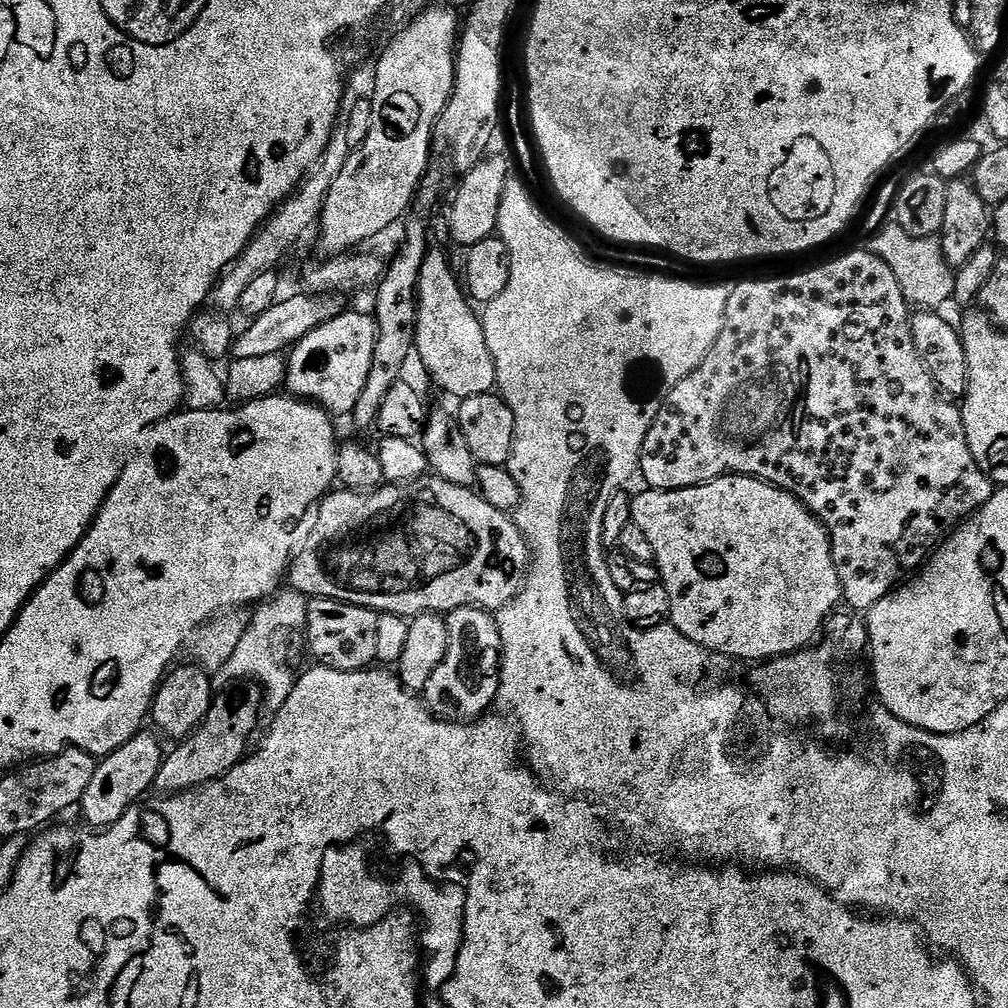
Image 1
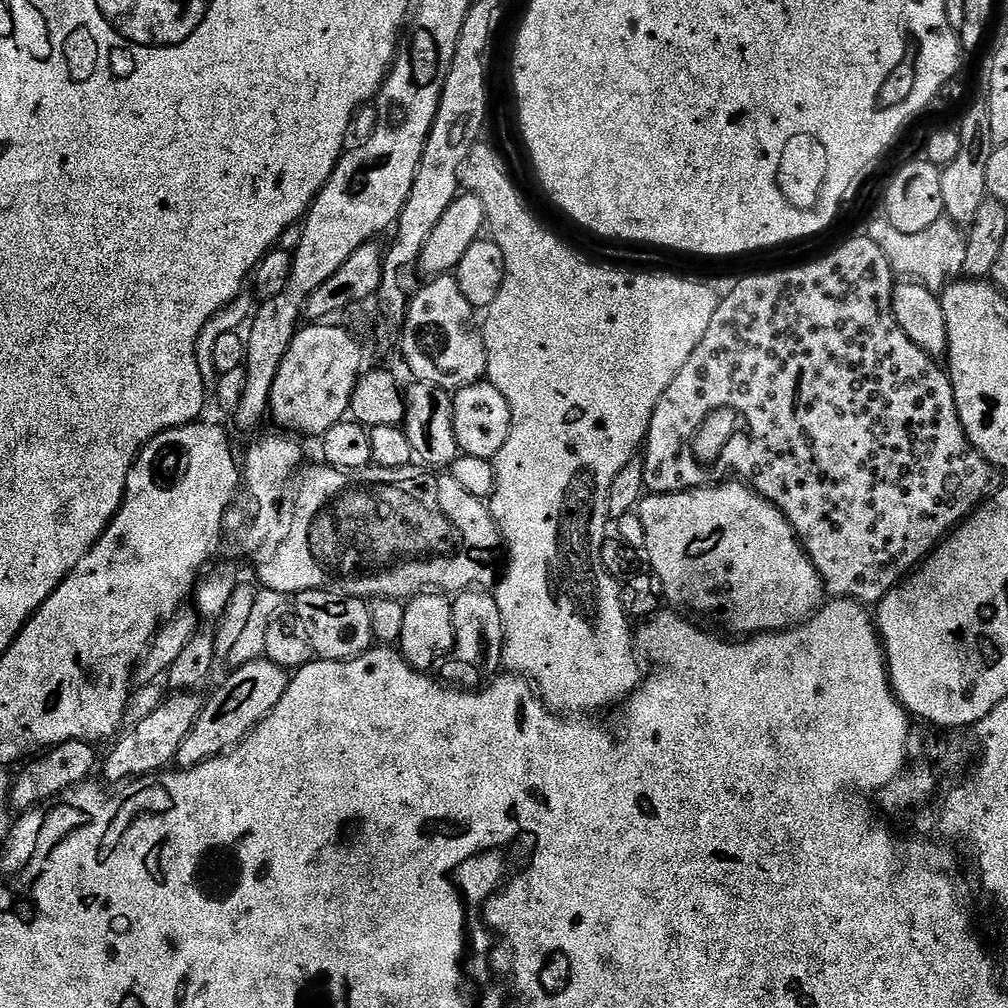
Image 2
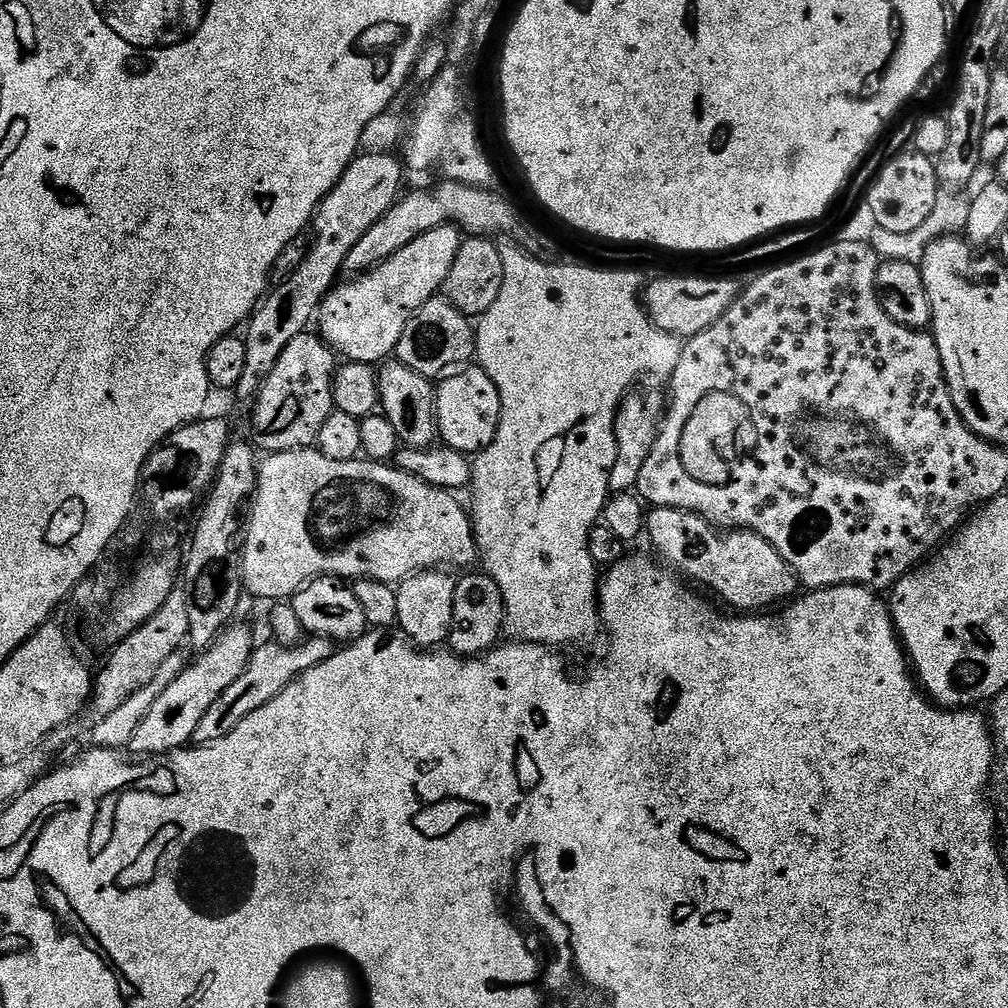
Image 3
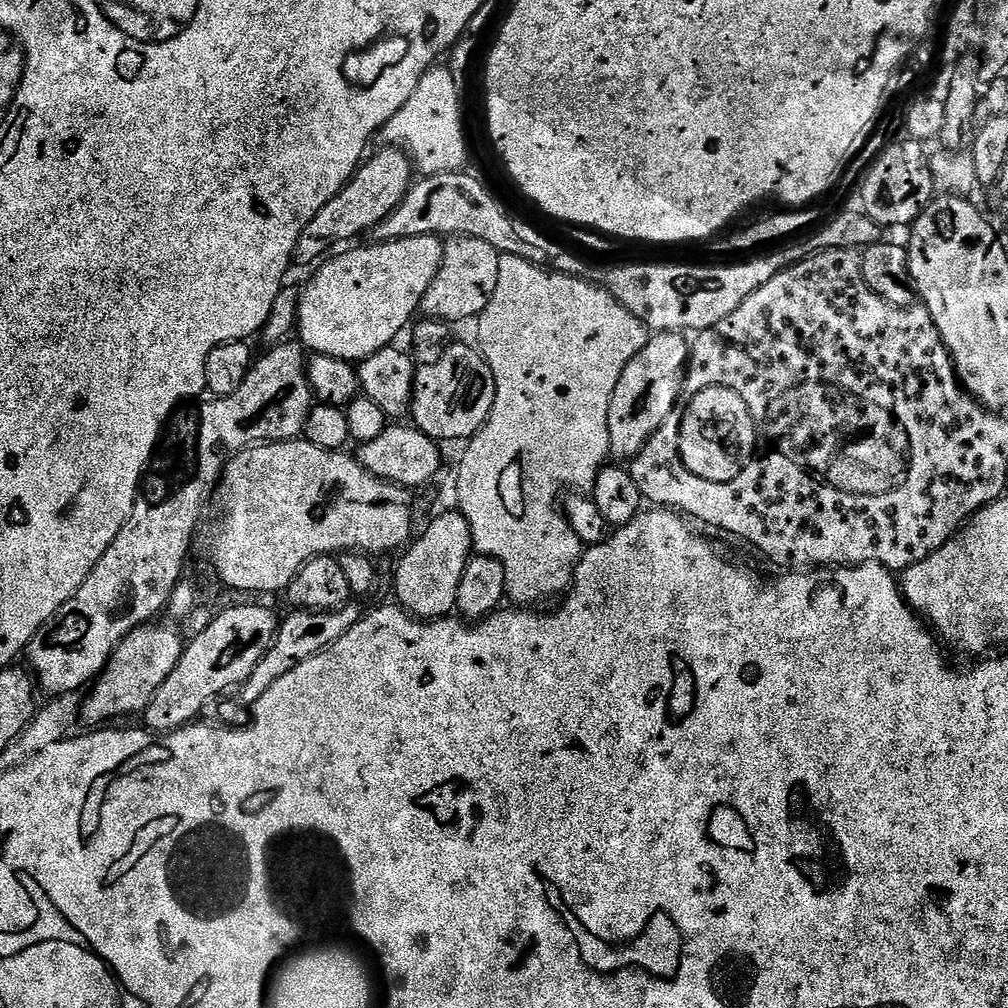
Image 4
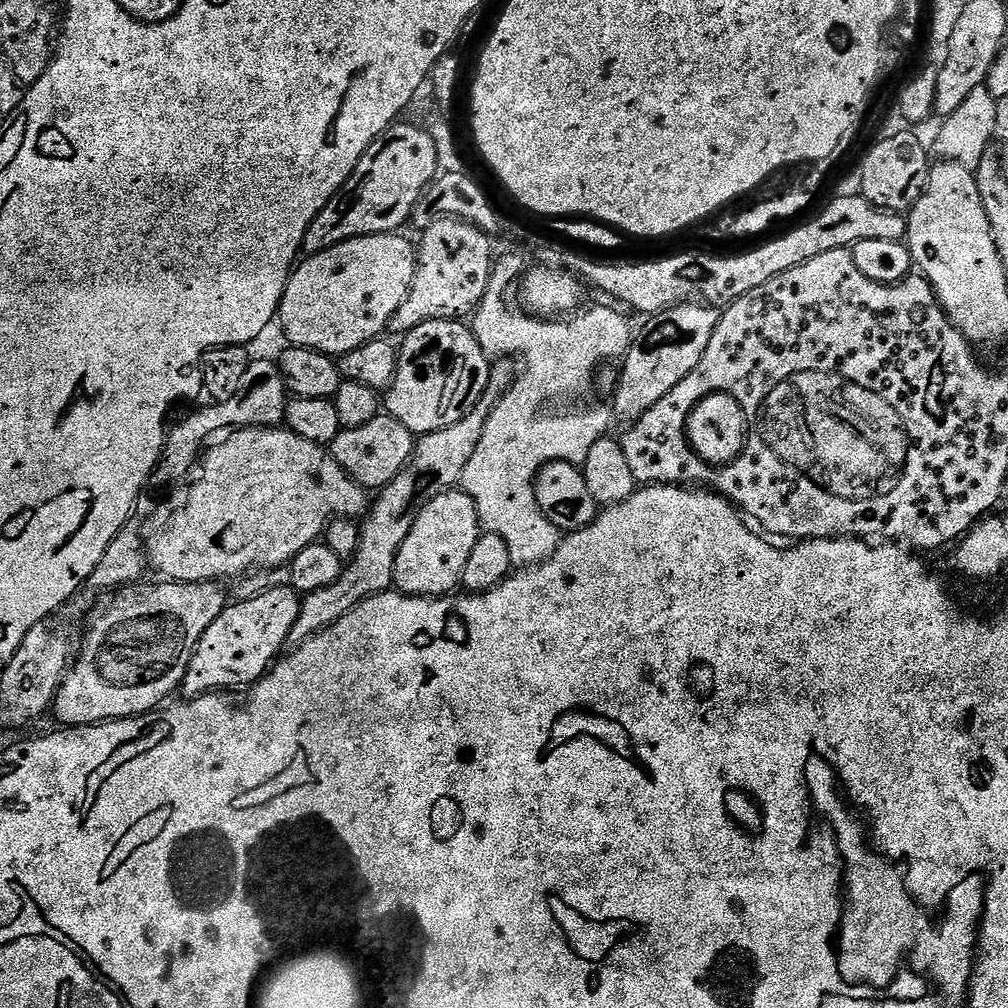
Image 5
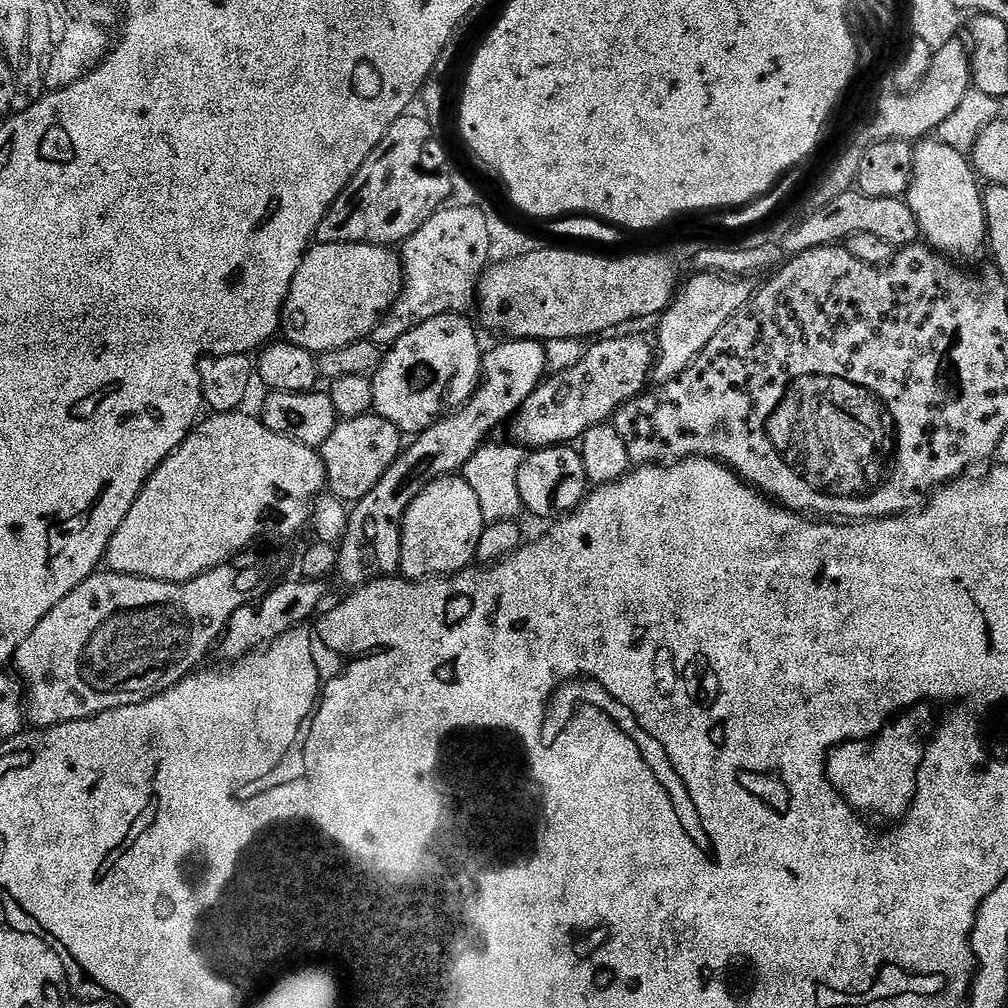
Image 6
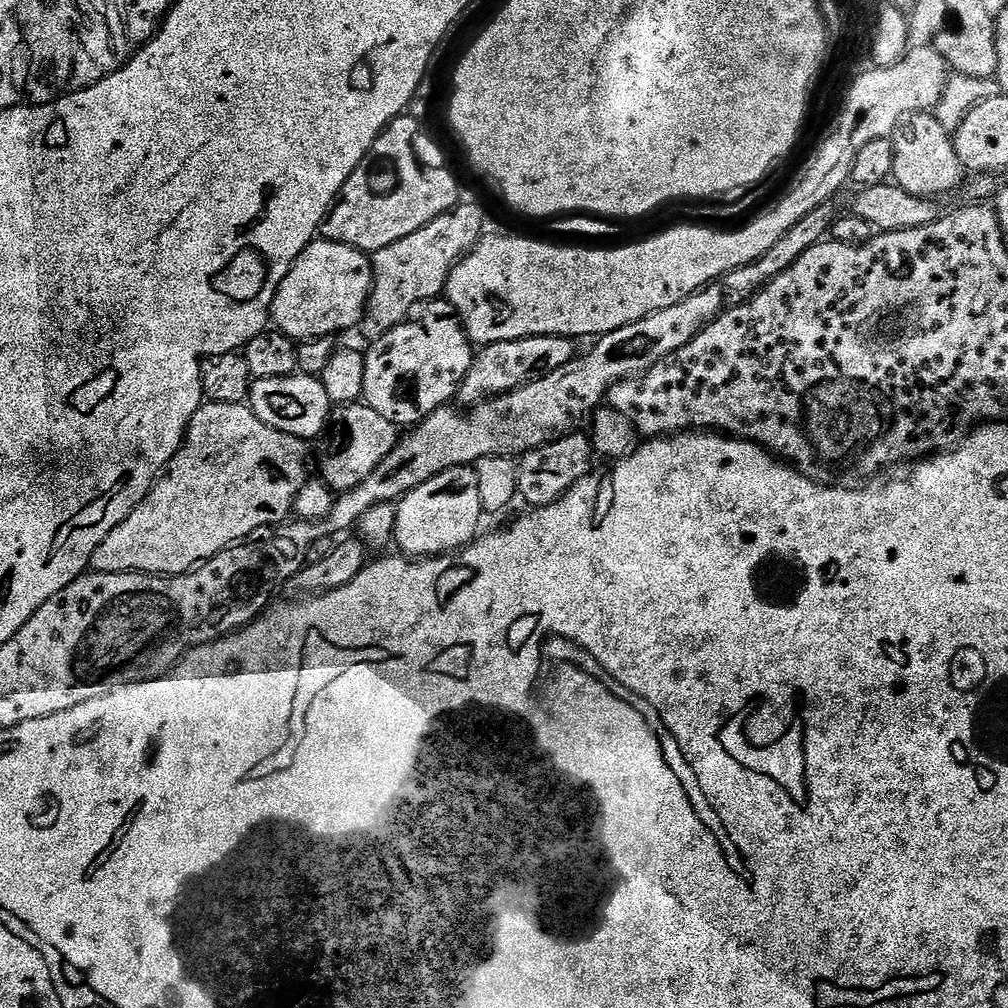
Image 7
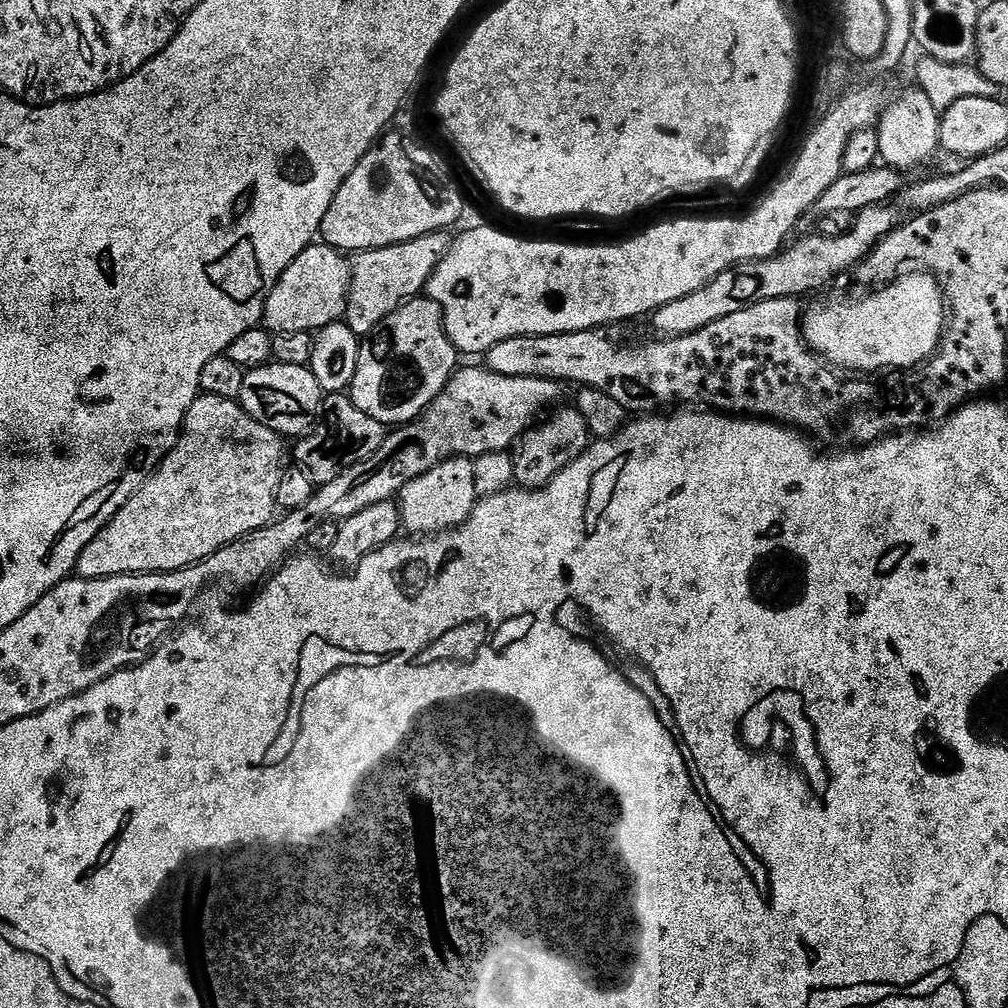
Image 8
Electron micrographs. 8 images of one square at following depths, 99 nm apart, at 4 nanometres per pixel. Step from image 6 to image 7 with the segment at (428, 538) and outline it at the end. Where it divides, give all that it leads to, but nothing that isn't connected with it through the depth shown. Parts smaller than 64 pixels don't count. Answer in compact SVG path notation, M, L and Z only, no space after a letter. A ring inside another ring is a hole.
M460 464L456 468L442 470L442 474L434 474L434 478L400 497L396 504L395 547L400 547L397 549L409 558L459 552L472 543L481 531L480 511L485 511L485 508L478 494L475 467Z

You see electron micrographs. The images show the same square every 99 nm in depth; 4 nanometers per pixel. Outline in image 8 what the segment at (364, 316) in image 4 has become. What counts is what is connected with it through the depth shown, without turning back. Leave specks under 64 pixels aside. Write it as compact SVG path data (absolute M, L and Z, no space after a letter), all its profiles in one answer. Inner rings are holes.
M323 242L308 245L290 266L278 278L274 290L270 290L268 301L264 307L263 327L275 334L285 332L311 332L338 324L344 320L344 312L348 308L348 291L352 285L352 265L345 253L331 248Z

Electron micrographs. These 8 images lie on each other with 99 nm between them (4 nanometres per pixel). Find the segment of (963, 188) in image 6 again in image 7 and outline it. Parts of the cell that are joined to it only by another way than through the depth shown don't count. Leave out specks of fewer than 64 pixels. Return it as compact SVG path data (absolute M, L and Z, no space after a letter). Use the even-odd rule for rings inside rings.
M917 114L895 133L894 170L891 179L902 190L919 196L921 200L932 200L961 187L966 180L966 170L960 164L952 145L952 136L938 124L935 114Z

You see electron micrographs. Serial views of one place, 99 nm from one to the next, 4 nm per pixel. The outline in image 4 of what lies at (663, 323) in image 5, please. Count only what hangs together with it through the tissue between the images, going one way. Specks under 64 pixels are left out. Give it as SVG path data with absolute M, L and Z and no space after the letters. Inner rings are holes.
M658 332L649 339L647 346L622 370L618 386L610 398L611 455L617 461L630 462L650 442L650 438L666 422L670 410L678 402L684 389L684 378L690 355L689 345L679 332Z

